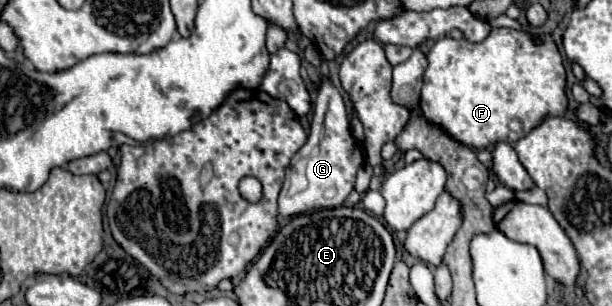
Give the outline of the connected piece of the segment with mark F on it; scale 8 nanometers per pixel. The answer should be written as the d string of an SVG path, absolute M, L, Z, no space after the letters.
M492 29L480 43L468 43L466 39L444 37L438 39L428 51L428 69L424 71L424 87L420 109L424 117L444 129L454 141L480 151L494 147L500 141L514 145L532 127L540 123L544 115L564 115L566 111L566 73L560 51L550 35L542 35L544 43L536 45L528 33L514 29Z

